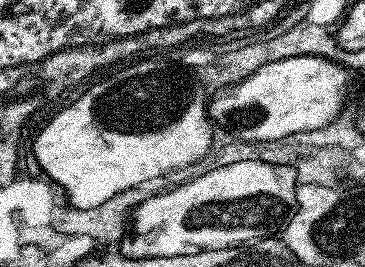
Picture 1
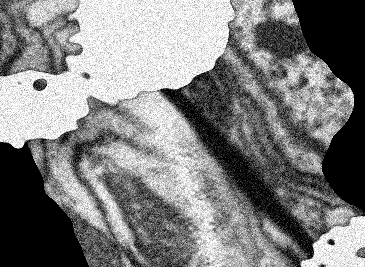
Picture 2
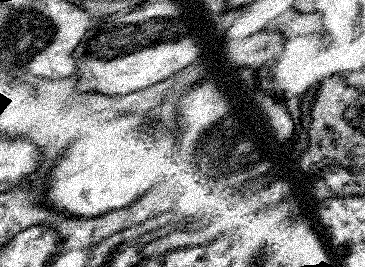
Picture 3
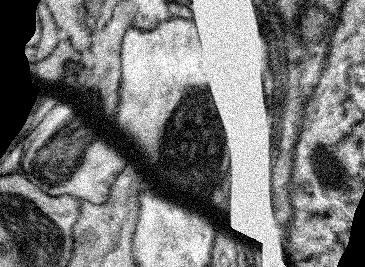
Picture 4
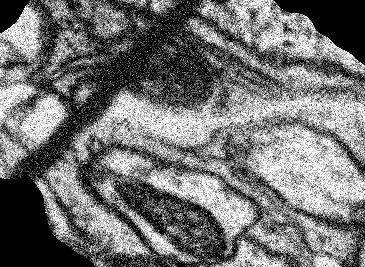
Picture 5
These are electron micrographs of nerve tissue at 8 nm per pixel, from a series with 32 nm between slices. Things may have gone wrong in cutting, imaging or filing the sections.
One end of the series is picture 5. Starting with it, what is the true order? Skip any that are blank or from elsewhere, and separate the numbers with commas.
5, 2, 4, 1, 3

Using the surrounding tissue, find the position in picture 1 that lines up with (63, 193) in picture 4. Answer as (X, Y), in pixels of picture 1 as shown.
(297, 197)

